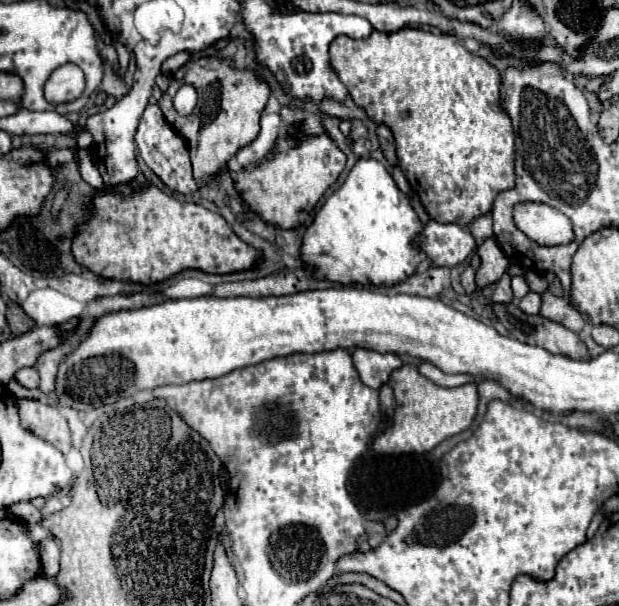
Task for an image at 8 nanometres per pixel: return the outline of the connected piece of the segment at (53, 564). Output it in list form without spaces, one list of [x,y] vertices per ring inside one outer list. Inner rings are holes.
[[[53,537],[45,539],[39,545],[39,551],[41,551],[41,563],[43,563],[47,577],[53,577],[59,571],[59,545],[57,545],[57,541]]]

